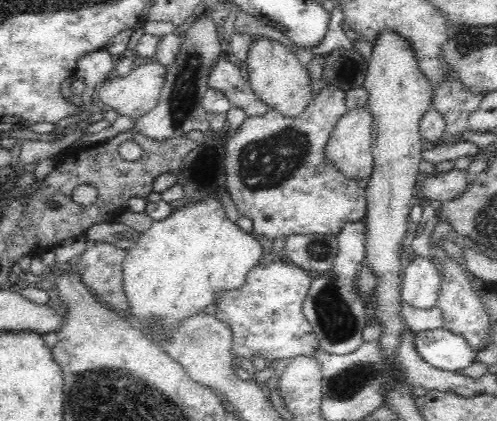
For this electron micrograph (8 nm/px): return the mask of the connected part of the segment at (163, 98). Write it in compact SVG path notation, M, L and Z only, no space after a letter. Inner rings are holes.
M199 13L181 30L180 52L176 60L167 68L165 83L158 102L150 112L135 121L136 130L152 139L178 138L188 132L209 128L208 113L202 106L202 98L209 89L210 69L224 53L220 49L220 40L216 35L216 25L210 16Z

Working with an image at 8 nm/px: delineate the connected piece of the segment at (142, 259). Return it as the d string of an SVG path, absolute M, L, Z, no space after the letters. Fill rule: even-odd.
M204 198L198 199L198 202L194 204L182 203L176 205L176 208L172 215L160 222L154 222L149 230L140 236L138 243L127 250L127 256L123 264L123 291L127 295L127 301L130 302L132 312L127 316L131 317L137 324L141 324L143 327L143 320L146 318L156 318L155 326L164 326L168 323L174 323L177 319L186 319L190 316L198 316L202 313L202 310L208 306L209 302L213 300L213 292L218 289L232 289L234 287L240 287L244 284L250 270L257 266L258 262L261 262L260 256L262 256L262 248L258 244L258 240L254 236L246 233L244 230L240 230L236 224L232 224L226 217L225 209L221 202L218 202L216 198Z

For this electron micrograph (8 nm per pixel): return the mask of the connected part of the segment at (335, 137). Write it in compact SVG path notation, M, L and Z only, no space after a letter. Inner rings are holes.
M367 107L346 111L332 129L326 157L348 178L367 180L373 167L371 113Z

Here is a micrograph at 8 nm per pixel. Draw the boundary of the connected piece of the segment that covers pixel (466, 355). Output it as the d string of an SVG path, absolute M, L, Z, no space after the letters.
M448 328L416 333L415 346L421 359L440 371L455 372L476 361L466 339L452 335Z

